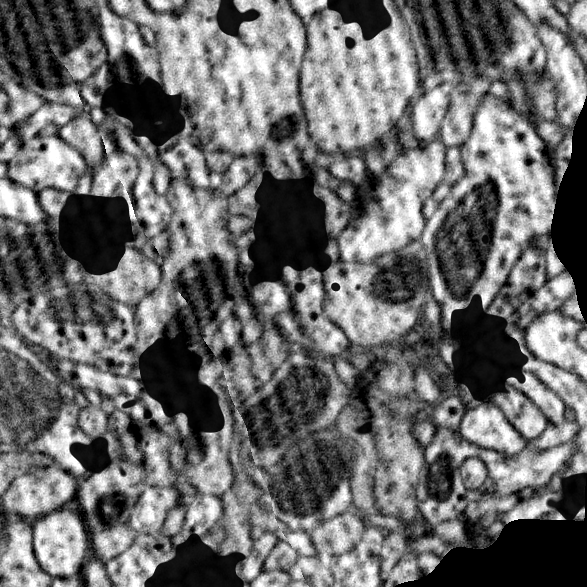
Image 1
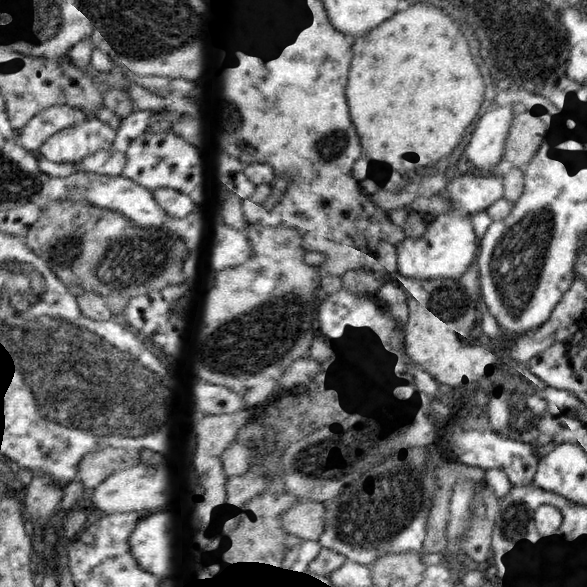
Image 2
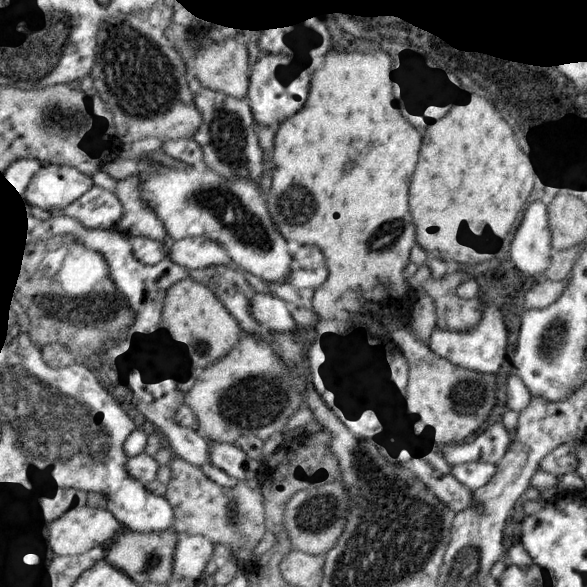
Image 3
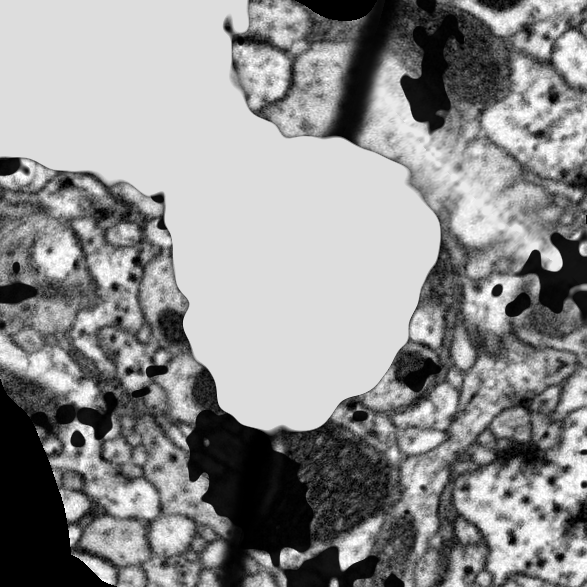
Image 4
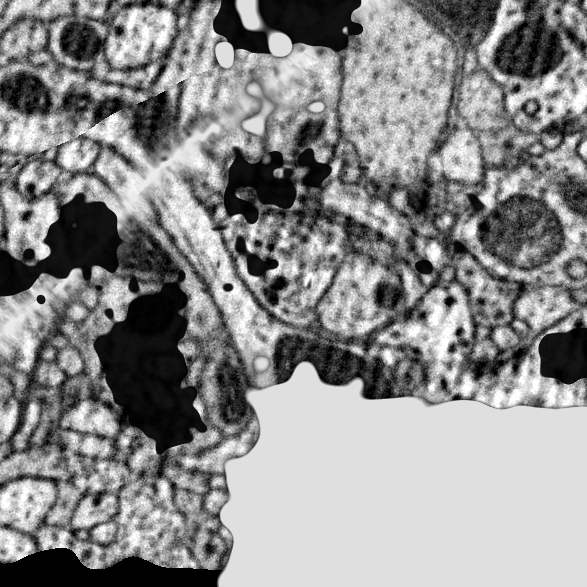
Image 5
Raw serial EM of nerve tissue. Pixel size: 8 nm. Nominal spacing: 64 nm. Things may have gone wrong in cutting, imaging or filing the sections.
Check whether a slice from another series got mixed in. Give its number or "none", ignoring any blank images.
none

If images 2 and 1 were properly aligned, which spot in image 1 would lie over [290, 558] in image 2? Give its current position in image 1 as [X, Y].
[252, 550]

